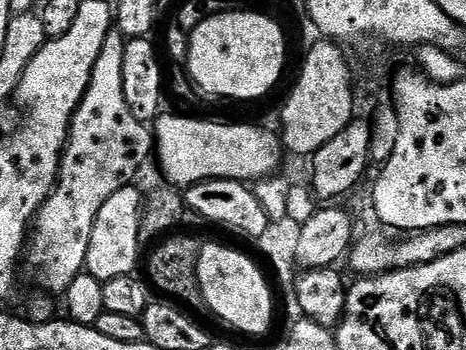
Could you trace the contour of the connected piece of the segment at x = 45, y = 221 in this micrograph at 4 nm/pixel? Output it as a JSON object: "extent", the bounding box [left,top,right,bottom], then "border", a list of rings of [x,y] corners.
{"extent":[28,27,152,295],"border":[[[117,27],[111,29],[104,41],[104,51],[100,51],[100,59],[96,59],[96,67],[92,67],[88,91],[70,121],[70,139],[62,154],[58,183],[42,205],[32,229],[28,261],[30,257],[31,267],[38,272],[39,283],[50,295],[65,294],[76,275],[84,272],[92,227],[96,215],[100,215],[100,207],[104,207],[116,191],[135,180],[138,168],[152,153],[151,130],[128,111],[128,99],[124,99],[126,42],[127,38]]]}

